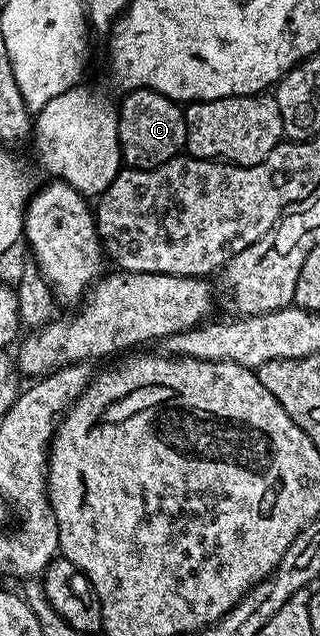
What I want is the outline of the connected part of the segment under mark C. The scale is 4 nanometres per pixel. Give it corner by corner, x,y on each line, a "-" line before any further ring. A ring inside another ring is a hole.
133,88
118,104
118,152
129,168
150,169
170,162
186,148
186,118
177,101
152,88

